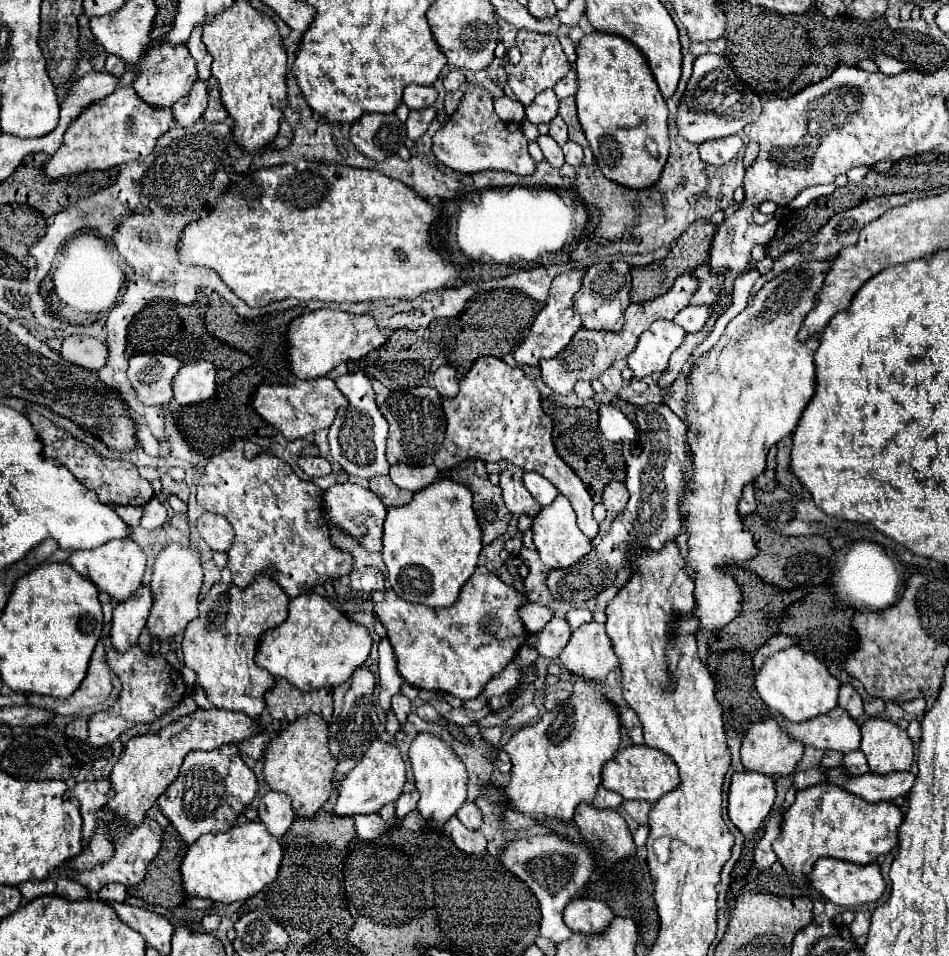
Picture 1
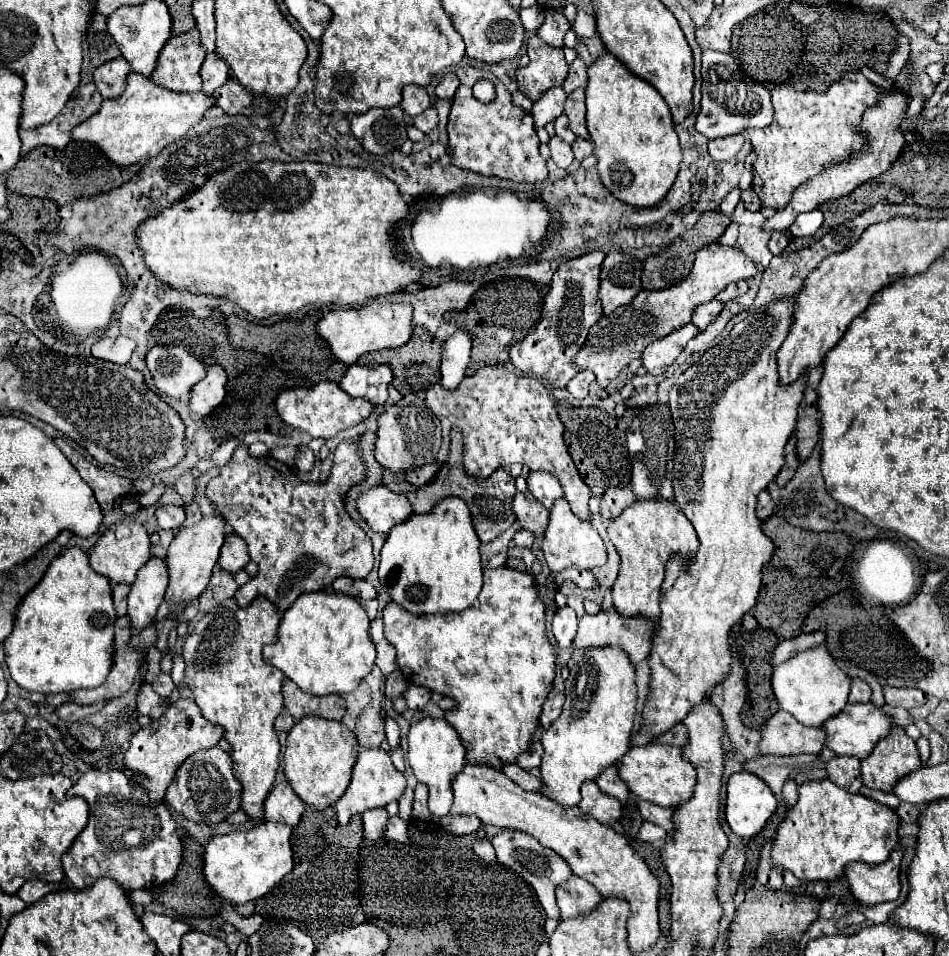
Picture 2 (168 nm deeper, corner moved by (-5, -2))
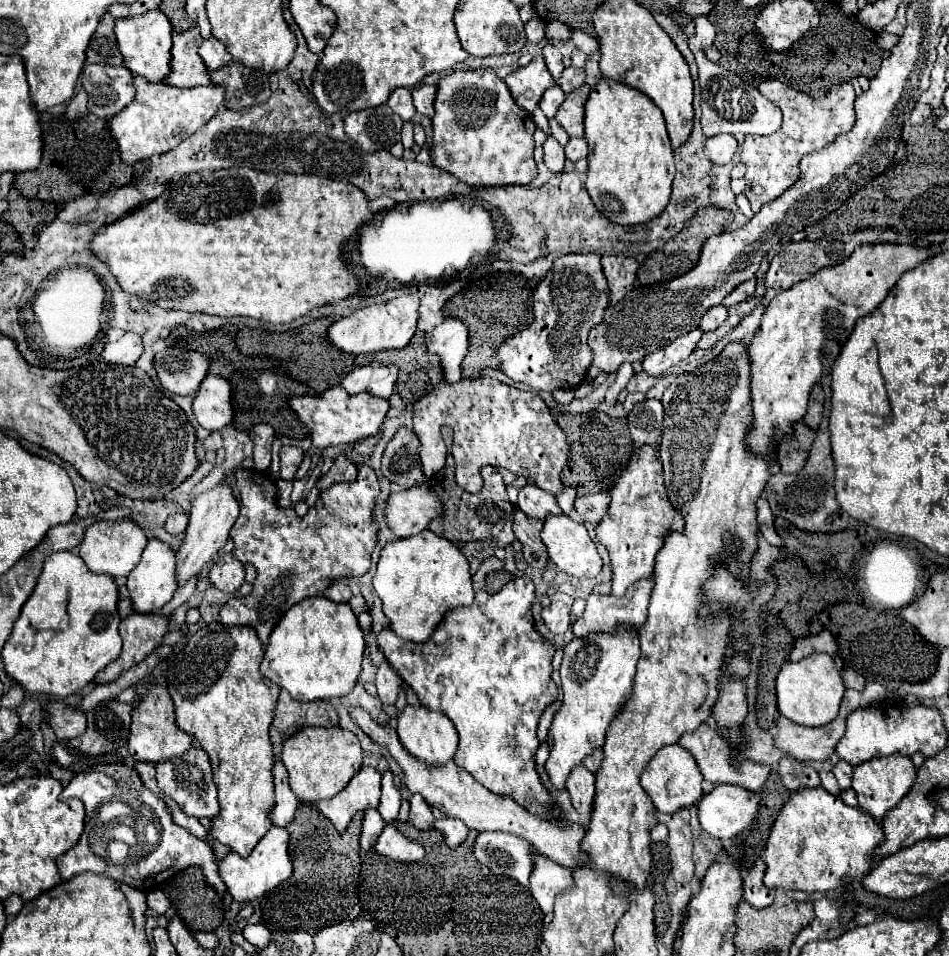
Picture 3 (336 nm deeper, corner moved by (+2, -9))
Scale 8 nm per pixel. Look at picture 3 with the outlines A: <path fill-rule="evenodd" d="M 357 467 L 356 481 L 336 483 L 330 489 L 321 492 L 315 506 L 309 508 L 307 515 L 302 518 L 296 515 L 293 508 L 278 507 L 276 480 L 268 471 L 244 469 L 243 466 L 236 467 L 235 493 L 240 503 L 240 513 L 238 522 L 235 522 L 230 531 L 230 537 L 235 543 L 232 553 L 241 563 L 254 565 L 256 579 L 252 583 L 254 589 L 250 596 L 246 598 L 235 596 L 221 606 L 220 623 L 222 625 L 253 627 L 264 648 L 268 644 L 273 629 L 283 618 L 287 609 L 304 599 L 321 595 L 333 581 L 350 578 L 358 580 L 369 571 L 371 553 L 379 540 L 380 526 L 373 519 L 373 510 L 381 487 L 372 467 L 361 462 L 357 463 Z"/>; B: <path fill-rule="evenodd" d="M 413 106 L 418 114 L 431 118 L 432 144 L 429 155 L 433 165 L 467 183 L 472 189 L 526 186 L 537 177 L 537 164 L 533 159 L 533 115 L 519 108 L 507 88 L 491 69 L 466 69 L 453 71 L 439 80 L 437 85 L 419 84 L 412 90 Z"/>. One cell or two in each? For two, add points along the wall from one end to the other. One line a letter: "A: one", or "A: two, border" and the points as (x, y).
A: one
B: two, border (436, 85), (433, 101), (432, 117)

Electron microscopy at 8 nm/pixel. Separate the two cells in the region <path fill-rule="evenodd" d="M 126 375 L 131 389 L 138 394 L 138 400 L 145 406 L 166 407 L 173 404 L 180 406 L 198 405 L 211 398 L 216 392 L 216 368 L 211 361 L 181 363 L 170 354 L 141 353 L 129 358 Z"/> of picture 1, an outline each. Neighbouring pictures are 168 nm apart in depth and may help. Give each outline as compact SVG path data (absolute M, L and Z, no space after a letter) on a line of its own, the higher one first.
M141 353L129 358L126 375L145 406L166 407L173 402L173 384L184 363L170 354Z
M211 361L184 363L174 379L173 404L198 405L216 392L216 368Z

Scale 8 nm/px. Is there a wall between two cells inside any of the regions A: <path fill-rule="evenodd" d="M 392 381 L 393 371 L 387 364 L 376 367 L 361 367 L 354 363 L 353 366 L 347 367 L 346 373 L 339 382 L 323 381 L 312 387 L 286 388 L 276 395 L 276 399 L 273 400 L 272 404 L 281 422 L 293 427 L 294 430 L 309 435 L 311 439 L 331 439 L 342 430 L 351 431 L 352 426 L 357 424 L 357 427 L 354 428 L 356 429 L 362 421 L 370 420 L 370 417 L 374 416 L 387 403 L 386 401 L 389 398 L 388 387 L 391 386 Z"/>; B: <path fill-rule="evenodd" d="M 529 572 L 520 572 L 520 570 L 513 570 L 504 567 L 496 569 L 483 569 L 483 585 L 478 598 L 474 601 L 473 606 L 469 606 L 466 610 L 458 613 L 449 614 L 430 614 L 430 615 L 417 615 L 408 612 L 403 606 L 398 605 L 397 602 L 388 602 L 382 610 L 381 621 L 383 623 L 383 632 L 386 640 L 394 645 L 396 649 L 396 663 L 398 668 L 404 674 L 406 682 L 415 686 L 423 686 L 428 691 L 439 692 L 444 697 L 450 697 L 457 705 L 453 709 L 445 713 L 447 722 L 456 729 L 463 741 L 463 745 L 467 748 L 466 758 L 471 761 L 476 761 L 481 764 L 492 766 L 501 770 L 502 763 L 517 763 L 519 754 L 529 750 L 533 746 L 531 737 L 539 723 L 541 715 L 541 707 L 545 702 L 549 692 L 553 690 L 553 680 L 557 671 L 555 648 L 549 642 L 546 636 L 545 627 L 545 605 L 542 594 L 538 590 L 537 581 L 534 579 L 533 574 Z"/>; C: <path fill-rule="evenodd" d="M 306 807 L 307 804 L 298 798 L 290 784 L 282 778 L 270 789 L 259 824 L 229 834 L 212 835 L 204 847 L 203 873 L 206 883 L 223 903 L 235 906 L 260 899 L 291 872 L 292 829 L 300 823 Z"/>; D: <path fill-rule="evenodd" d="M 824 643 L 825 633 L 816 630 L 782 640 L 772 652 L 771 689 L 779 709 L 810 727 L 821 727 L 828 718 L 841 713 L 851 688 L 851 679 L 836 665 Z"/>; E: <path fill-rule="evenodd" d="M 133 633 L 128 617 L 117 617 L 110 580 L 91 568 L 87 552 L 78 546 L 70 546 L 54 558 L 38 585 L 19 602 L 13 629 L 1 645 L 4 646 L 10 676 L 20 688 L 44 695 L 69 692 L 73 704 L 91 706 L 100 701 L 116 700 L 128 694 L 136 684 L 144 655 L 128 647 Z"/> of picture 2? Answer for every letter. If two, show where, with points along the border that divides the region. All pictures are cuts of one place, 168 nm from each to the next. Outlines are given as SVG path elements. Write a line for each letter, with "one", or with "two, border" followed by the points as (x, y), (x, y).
A: two, border (338, 382), (350, 396), (364, 398), (377, 410)
B: one
C: two, border (262, 820), (285, 823), (292, 828)
D: two, border (823, 644), (807, 647), (792, 657), (773, 665)
E: two, border (117, 617), (113, 626), (111, 665), (103, 681), (95, 687), (75, 689), (70, 693)

